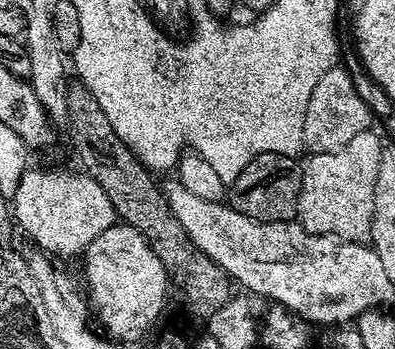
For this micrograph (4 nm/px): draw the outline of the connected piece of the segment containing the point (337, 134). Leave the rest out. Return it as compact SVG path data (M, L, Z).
M338 63L323 71L319 83L315 83L315 91L311 91L311 99L307 103L307 115L303 119L303 139L305 149L310 154L339 151L339 147L351 143L351 139L355 139L359 131L371 128L369 105L365 102L364 95L357 90L352 75L343 65Z

